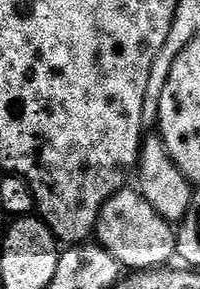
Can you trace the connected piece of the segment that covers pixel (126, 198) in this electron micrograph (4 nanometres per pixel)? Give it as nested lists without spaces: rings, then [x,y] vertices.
[[[126,187],[118,190],[113,197],[105,201],[97,215],[95,230],[96,244],[102,245],[116,261],[129,271],[165,267],[174,260],[177,252],[177,235],[170,222],[157,214],[155,207],[147,203],[136,188]]]

